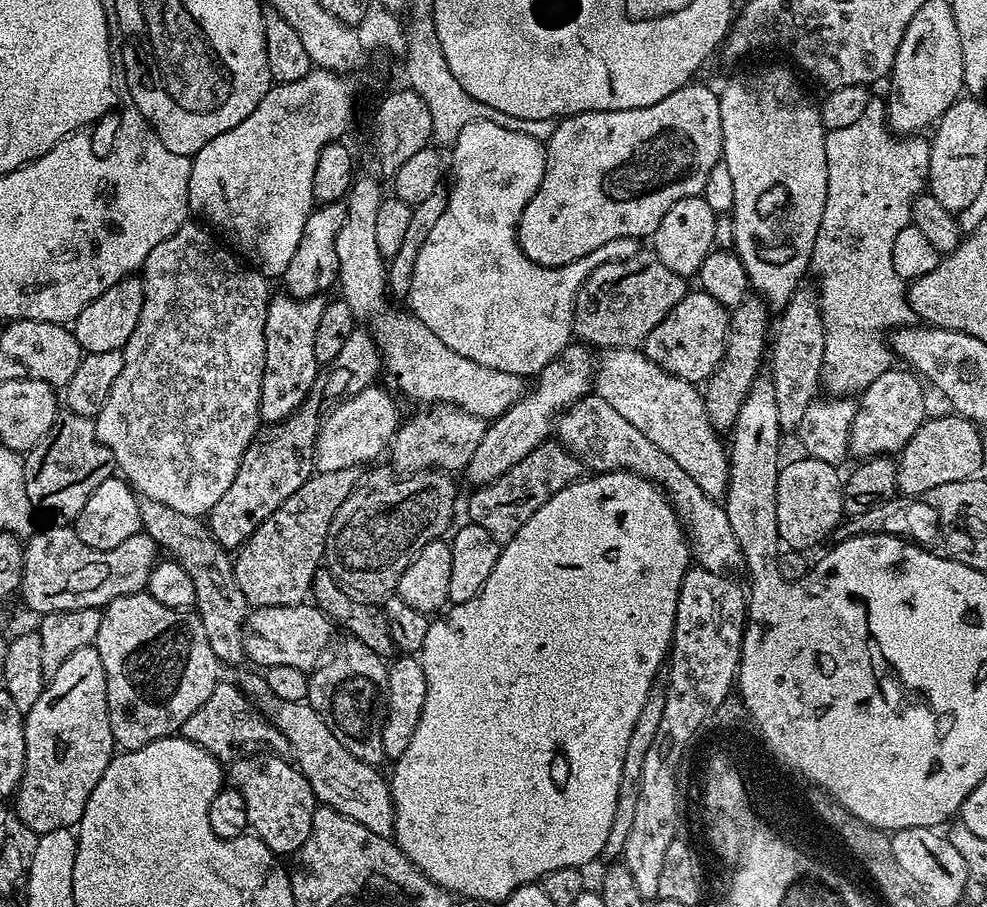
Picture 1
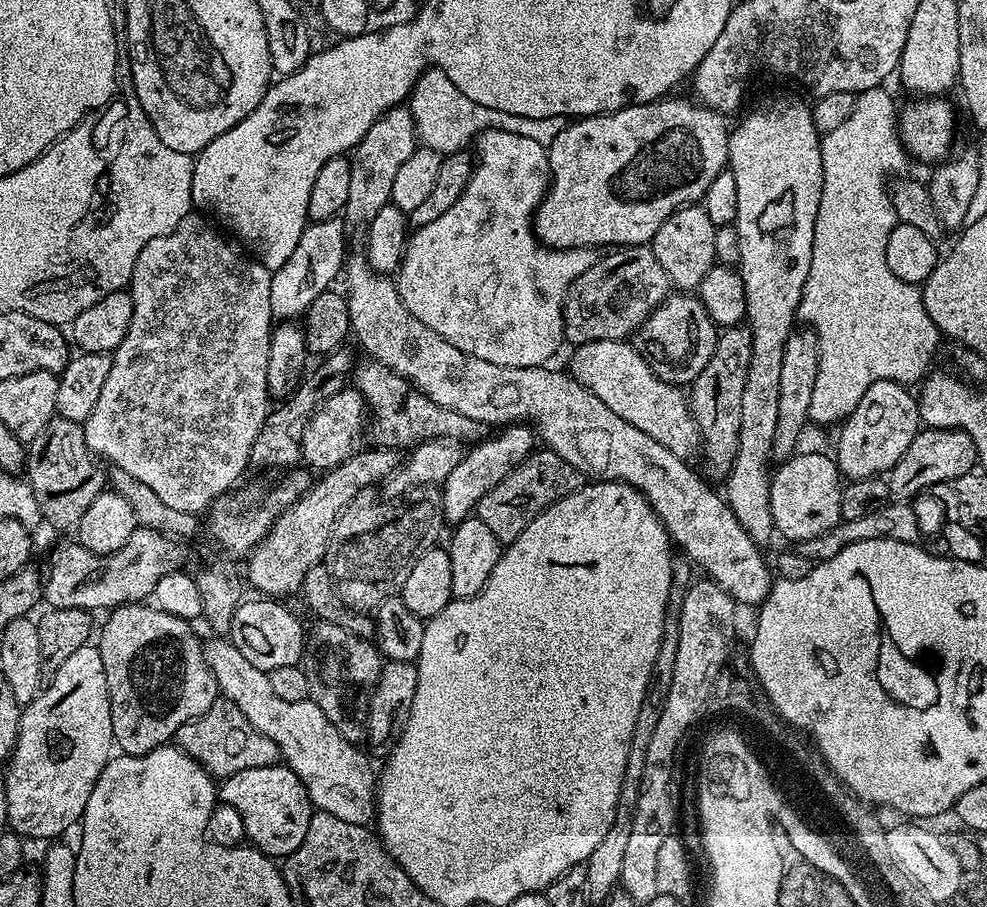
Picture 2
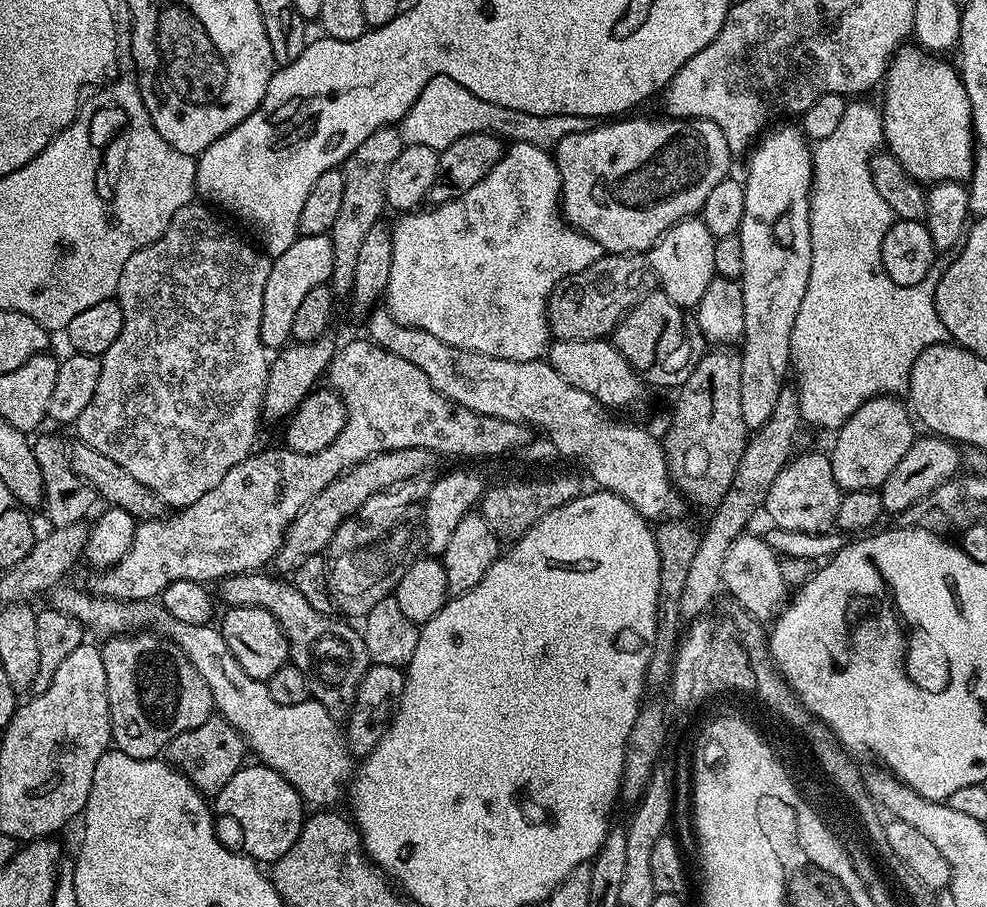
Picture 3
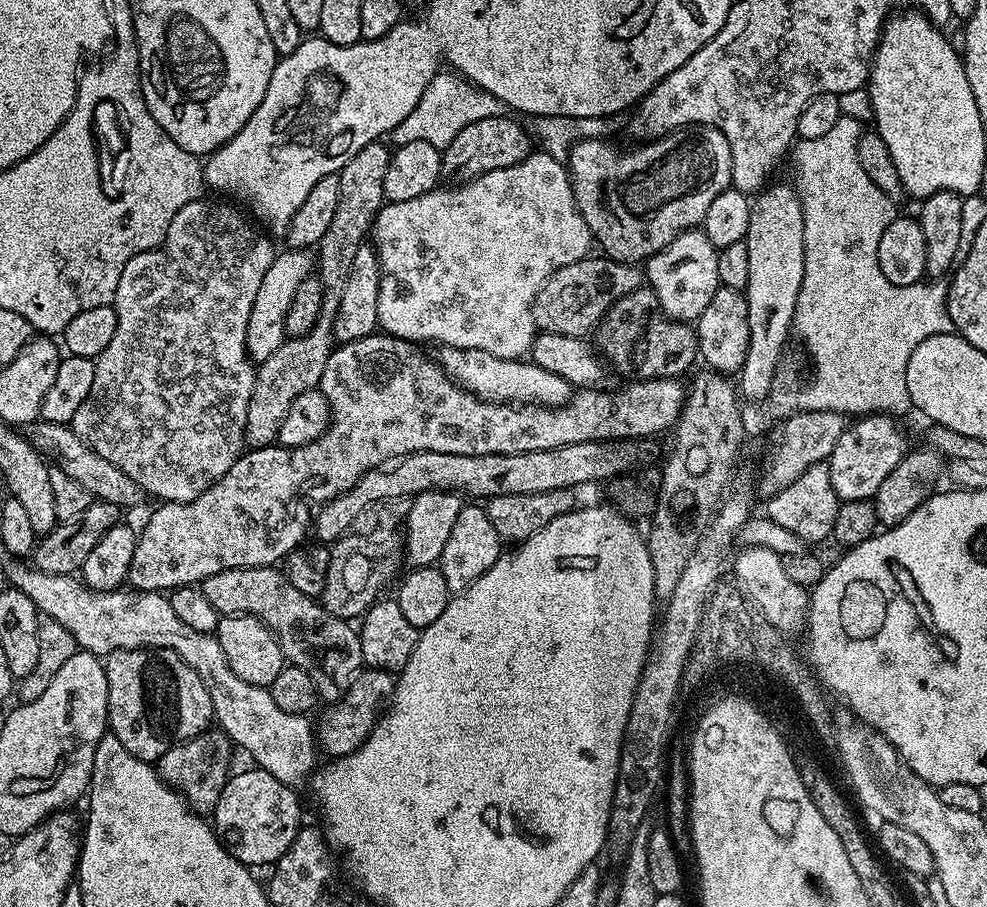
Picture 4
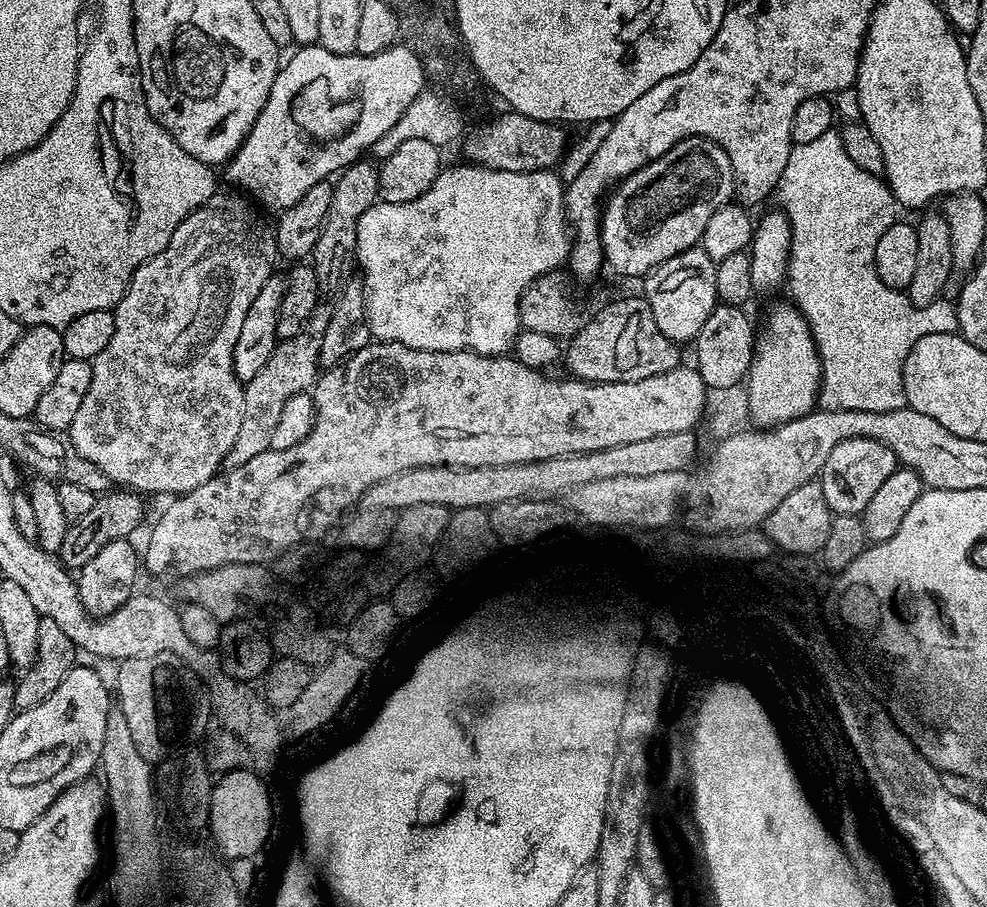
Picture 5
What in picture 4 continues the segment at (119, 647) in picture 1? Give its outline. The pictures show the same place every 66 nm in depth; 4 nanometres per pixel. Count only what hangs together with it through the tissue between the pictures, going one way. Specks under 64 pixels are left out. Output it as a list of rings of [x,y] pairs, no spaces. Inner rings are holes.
[[[135,648],[118,650],[106,657],[104,666],[108,683],[108,722],[111,735],[117,736],[134,758],[155,762],[170,750],[170,746],[180,744],[183,740],[194,738],[200,732],[207,732],[213,723],[210,694],[202,678],[178,654],[169,648]]]

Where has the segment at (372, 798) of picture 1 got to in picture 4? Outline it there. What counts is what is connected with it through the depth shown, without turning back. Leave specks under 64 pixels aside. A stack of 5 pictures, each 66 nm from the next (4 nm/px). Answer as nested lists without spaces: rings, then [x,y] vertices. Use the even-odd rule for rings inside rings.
[[[8,558],[4,568],[12,579],[9,580],[11,587],[22,590],[22,594],[34,602],[41,616],[62,622],[62,626],[74,634],[77,649],[101,658],[106,658],[111,652],[135,648],[169,648],[178,654],[182,662],[202,678],[220,731],[228,735],[239,751],[241,748],[252,755],[251,763],[255,767],[264,768],[274,774],[278,782],[293,786],[300,786],[304,779],[305,783],[315,773],[318,767],[318,732],[313,721],[311,724],[307,715],[286,714],[286,710],[274,702],[268,688],[259,688],[238,678],[238,674],[230,670],[230,662],[226,662],[226,654],[222,654],[222,646],[215,635],[186,626],[186,622],[174,614],[174,606],[167,595],[135,590],[95,592],[75,575],[46,574],[33,570],[16,558]]]

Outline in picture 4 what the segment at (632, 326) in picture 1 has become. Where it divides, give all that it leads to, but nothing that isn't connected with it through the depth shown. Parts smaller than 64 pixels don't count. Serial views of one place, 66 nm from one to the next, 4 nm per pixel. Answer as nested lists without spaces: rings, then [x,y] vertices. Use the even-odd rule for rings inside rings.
[[[605,256],[594,257],[584,257],[570,266],[556,270],[539,288],[532,303],[532,317],[540,332],[587,337],[617,301],[643,285],[644,274],[637,265],[611,260]]]

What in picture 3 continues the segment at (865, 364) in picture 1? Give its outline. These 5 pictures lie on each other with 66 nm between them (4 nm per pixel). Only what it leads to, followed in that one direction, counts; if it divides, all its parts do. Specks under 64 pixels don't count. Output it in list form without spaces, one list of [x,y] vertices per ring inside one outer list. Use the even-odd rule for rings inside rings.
[[[856,98],[848,103],[846,106],[846,114],[842,114],[842,122],[838,122],[838,126],[831,132],[826,138],[815,141],[812,148],[812,192],[808,197],[810,198],[810,246],[812,247],[812,257],[810,258],[810,282],[806,282],[806,298],[802,298],[802,306],[798,306],[798,318],[794,318],[794,330],[790,334],[790,354],[792,359],[790,361],[791,367],[794,369],[794,376],[796,372],[795,390],[800,395],[800,418],[805,425],[814,424],[818,428],[832,428],[831,430],[839,430],[846,421],[848,421],[854,414],[854,410],[858,410],[858,406],[862,406],[868,400],[872,400],[875,396],[882,396],[885,394],[904,394],[907,393],[910,386],[910,374],[912,373],[912,367],[914,362],[918,358],[918,354],[922,354],[922,350],[926,350],[930,346],[935,344],[945,343],[949,339],[946,326],[942,326],[942,318],[938,318],[938,310],[936,309],[936,280],[929,278],[918,282],[914,286],[898,286],[898,282],[890,282],[890,278],[886,274],[886,270],[882,266],[882,238],[886,238],[886,230],[890,230],[890,226],[894,223],[894,217],[890,206],[886,206],[886,201],[882,199],[878,190],[874,190],[874,178],[872,177],[872,171],[870,170],[870,162],[872,161],[872,155],[878,151],[881,145],[884,144],[884,117],[881,109],[876,108],[872,104],[867,104],[864,98]]]

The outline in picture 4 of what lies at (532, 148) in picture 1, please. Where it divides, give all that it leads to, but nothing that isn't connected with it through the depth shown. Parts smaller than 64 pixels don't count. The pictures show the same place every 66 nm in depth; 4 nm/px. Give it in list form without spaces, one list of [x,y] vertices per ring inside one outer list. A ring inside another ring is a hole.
[[[543,150],[533,151],[532,155],[527,156],[521,164],[506,166],[502,170],[490,170],[479,176],[477,180],[471,180],[468,184],[445,188],[437,186],[431,192],[422,194],[418,198],[410,198],[410,202],[385,203],[376,216],[376,220],[372,223],[370,240],[380,259],[376,323],[387,335],[397,336],[405,342],[433,340],[436,346],[445,348],[486,350],[486,354],[494,354],[494,358],[502,358],[503,360],[518,360],[531,353],[532,343],[538,335],[538,329],[532,317],[532,303],[539,288],[556,270],[582,260],[593,251],[591,248],[594,248],[594,237],[590,226],[586,226],[582,214],[576,208],[576,200],[572,196],[572,178],[568,174],[567,167]]]

